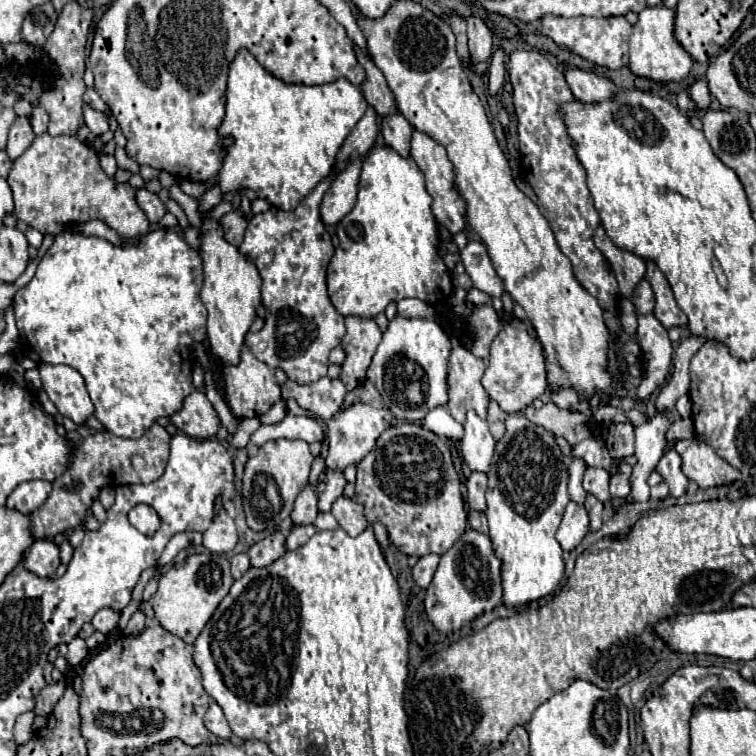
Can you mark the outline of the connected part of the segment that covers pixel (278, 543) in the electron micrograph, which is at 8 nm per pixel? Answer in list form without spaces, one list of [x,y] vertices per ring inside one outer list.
[[[281,531],[271,533],[269,537],[261,539],[259,543],[255,543],[247,555],[251,559],[253,567],[267,567],[271,565],[275,559],[279,559],[285,553],[285,535]]]

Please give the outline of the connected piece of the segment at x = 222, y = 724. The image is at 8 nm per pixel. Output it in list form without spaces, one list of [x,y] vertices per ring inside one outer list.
[[[217,703],[209,705],[209,711],[205,715],[205,727],[213,735],[217,735],[221,741],[229,741],[231,739],[231,729],[229,729],[227,719],[225,719],[225,715],[223,715],[223,711],[221,711],[221,707]]]

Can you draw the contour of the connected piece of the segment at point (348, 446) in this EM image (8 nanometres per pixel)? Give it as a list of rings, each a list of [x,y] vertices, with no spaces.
[[[353,403],[341,411],[337,411],[327,421],[327,435],[329,435],[329,455],[327,455],[327,467],[331,469],[345,469],[351,463],[359,463],[377,443],[379,435],[391,427],[391,421],[395,415],[387,407],[371,407],[367,403]]]

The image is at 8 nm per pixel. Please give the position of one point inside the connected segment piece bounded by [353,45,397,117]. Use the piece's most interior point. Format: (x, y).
(375, 90)

